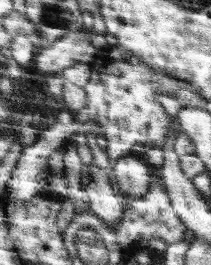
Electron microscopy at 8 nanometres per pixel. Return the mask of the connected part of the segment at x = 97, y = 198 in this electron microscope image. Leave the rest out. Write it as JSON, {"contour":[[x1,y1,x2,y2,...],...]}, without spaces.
{"contour":[[91,162,90,165,85,165,84,176,85,190,90,199,89,208,102,223,108,224,108,227,116,227,122,221,123,204,118,199,117,191,112,188,108,174]]}

